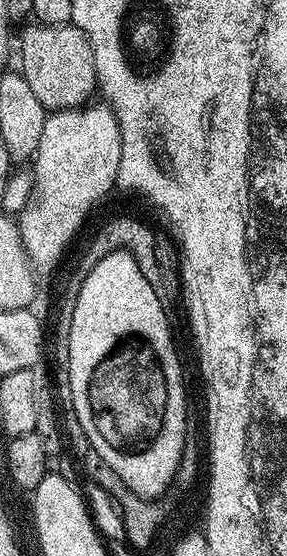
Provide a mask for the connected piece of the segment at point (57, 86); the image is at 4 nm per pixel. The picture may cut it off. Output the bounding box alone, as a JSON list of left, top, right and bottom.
[18,21,97,112]

